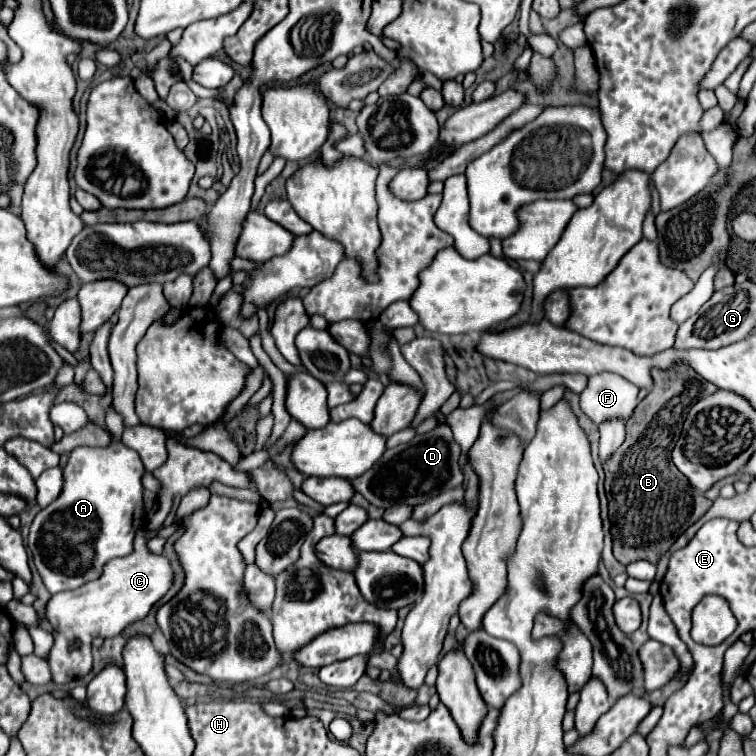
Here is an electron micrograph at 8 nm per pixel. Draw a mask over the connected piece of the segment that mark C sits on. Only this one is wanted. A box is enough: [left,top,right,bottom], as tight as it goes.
[46,527,172,683]

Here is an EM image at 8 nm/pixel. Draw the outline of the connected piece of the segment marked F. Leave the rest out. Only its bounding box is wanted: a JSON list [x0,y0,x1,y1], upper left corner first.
[580,375,638,425]

